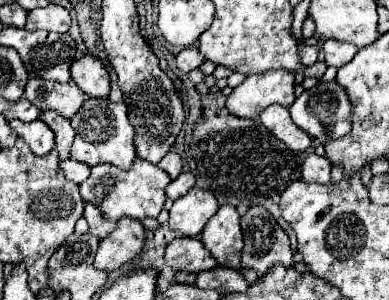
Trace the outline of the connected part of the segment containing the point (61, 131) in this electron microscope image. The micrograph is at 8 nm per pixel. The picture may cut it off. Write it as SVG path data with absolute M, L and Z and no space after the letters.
M51 110L41 112L39 120L43 120L55 132L55 150L59 152L59 160L67 160L73 138L75 138L75 132L73 132L69 120L59 116L57 112L51 112Z

